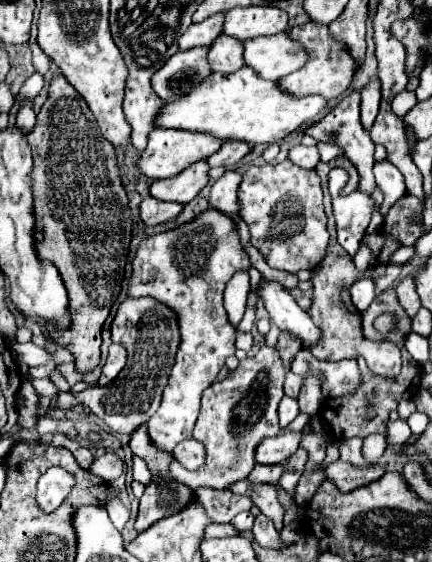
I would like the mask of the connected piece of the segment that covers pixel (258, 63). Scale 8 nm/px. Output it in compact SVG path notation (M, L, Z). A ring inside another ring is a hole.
M289 31L249 39L245 43L245 65L253 67L265 79L279 81L285 75L297 71L309 61L307 49L291 37Z

